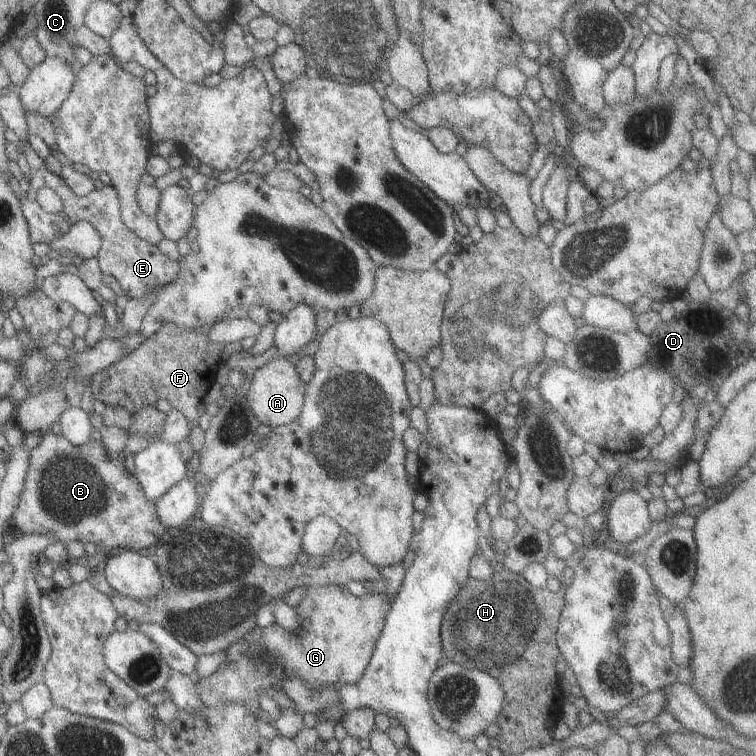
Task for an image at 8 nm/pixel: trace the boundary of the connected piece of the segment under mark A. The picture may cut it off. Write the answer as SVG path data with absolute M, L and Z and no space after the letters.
M280 356L274 358L262 368L258 367L251 372L248 385L246 398L255 417L262 424L277 427L290 424L298 418L304 404L305 384L296 370L295 363Z

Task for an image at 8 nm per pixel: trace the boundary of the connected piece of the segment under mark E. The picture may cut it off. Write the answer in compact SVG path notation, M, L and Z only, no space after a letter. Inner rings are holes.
M18 142L19 150L24 154L30 168L29 191L24 198L20 197L20 208L28 224L30 240L46 242L50 244L54 239L62 238L78 221L90 222L101 236L101 249L98 250L97 259L103 275L108 274L116 278L122 290L126 292L126 298L146 298L148 294L154 294L154 290L172 282L179 272L177 261L168 258L158 250L158 246L138 238L122 222L120 202L116 190L112 185L104 185L100 190L94 189L86 196L74 194L66 181L46 168L45 160L38 157L30 142ZM50 187L62 199L63 208L60 212L50 213L42 210L36 202L36 195L40 188Z

